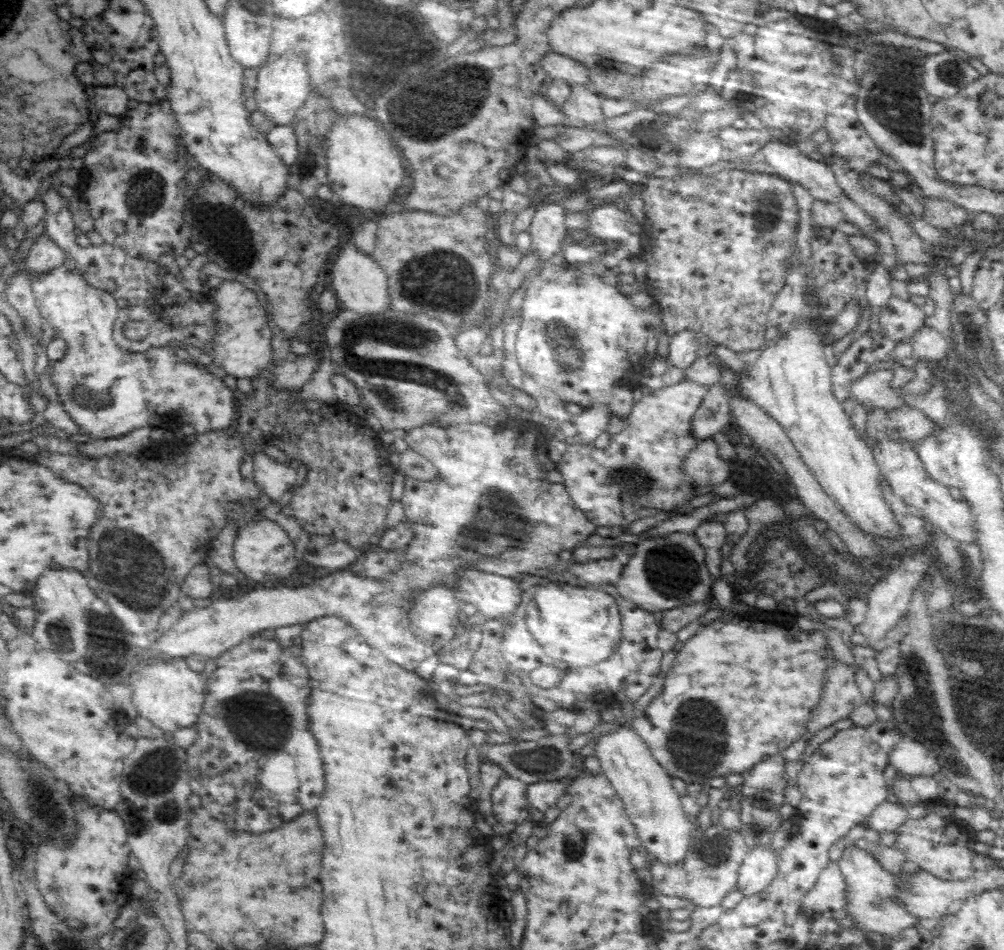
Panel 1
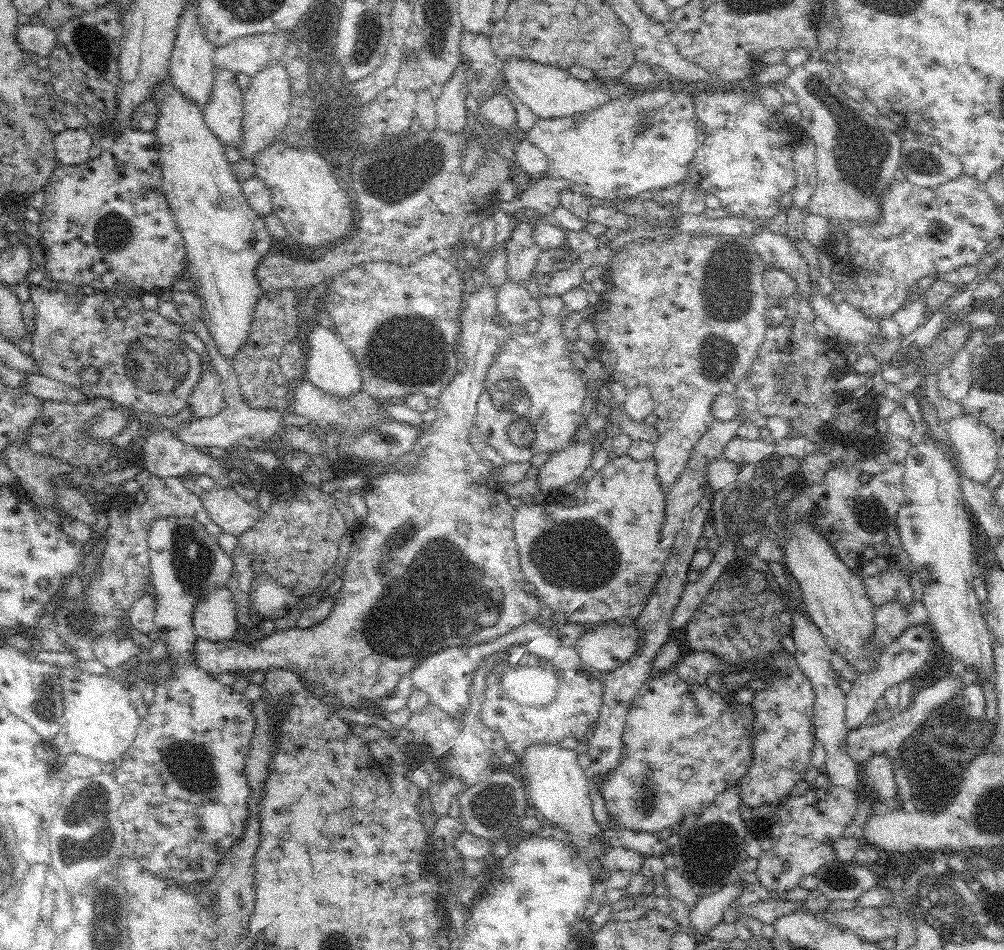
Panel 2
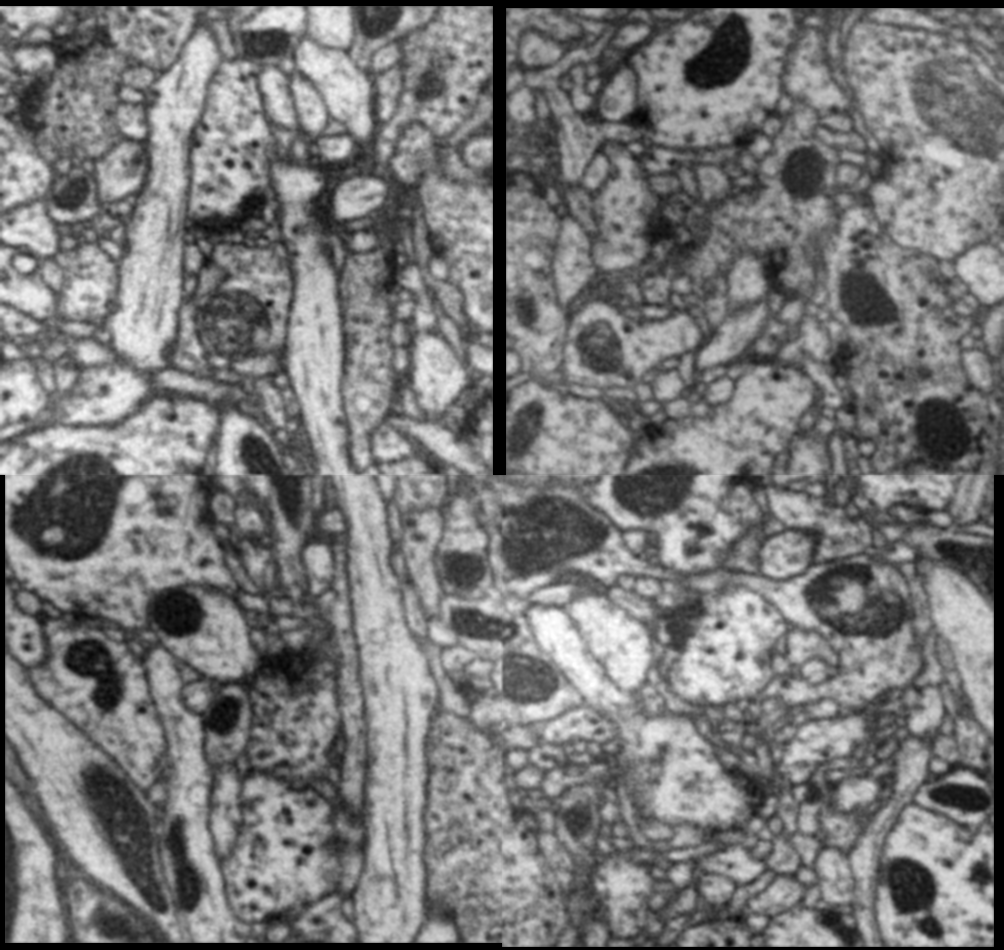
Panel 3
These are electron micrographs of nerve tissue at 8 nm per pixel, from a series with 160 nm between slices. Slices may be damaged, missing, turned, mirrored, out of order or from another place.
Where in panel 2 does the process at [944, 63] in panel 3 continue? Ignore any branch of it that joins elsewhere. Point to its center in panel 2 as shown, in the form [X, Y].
[924, 232]

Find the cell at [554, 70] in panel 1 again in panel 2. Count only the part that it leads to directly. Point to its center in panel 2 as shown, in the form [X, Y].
[627, 149]

